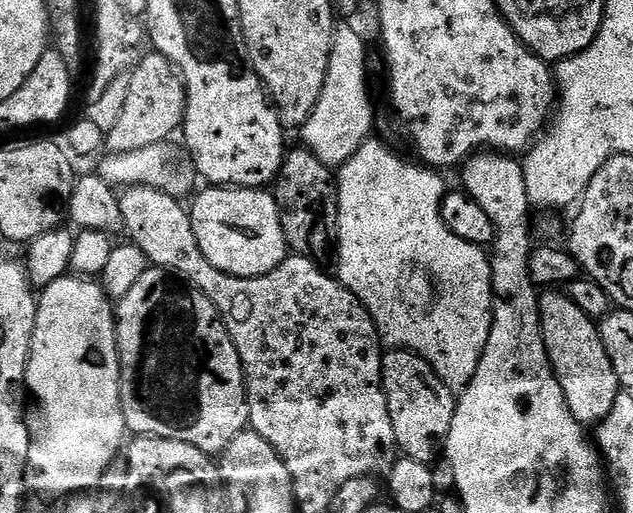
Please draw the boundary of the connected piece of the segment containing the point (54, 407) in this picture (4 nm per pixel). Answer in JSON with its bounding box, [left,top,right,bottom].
[25,276,127,496]

